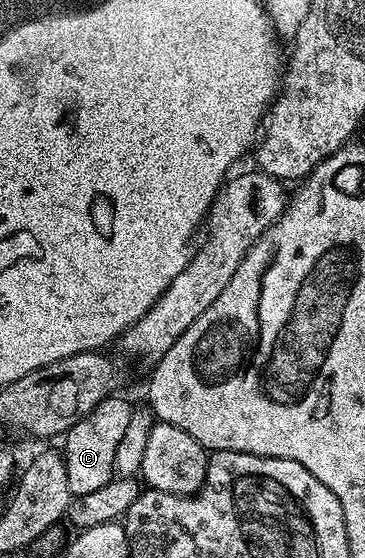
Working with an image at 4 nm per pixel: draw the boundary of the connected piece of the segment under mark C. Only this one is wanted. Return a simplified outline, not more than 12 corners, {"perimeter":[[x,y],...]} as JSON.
{"perimeter":[[113,394],[62,437],[73,497],[116,476],[134,405]]}

